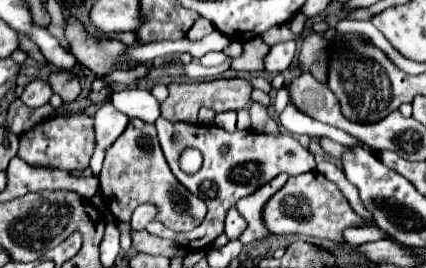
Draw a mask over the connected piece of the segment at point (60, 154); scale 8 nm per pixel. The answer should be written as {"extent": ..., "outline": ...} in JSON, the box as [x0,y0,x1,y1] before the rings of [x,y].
{"extent":[18,114,94,172],"outline":[[[72,114],[72,116],[56,116],[50,120],[44,120],[42,124],[34,126],[32,130],[24,132],[20,136],[20,150],[18,156],[28,164],[48,164],[56,166],[60,170],[72,170],[80,172],[88,168],[90,156],[94,146],[94,134],[92,134],[92,116],[84,114]]]}

